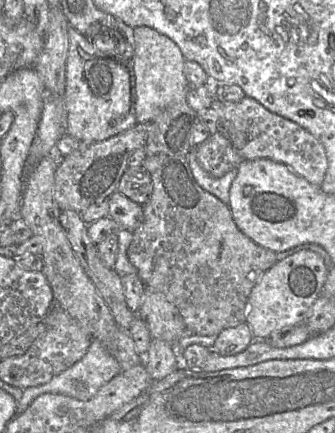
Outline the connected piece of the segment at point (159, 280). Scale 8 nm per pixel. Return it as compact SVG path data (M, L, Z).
M158 154L155 156L147 156L143 165L151 174L153 180L153 191L148 202L143 205L142 224L133 232L133 241L128 248L130 262L137 268L138 276L148 289L163 293L167 299L178 308L184 319L187 333L195 333L195 335L199 336L218 336L220 332L226 328L236 327L245 323L248 314L250 294L266 271L278 261L277 255L280 252L274 252L260 246L238 228L229 205L222 202L219 198L206 191L198 184L191 171L188 154Z

